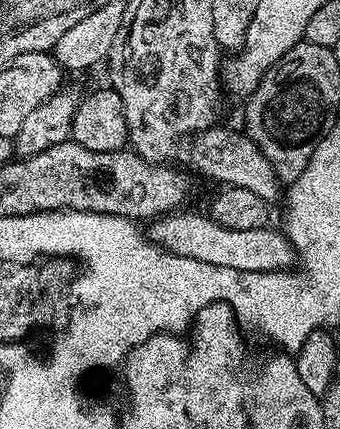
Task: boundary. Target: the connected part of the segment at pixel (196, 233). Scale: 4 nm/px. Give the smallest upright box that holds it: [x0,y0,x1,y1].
[147,212,296,272]

